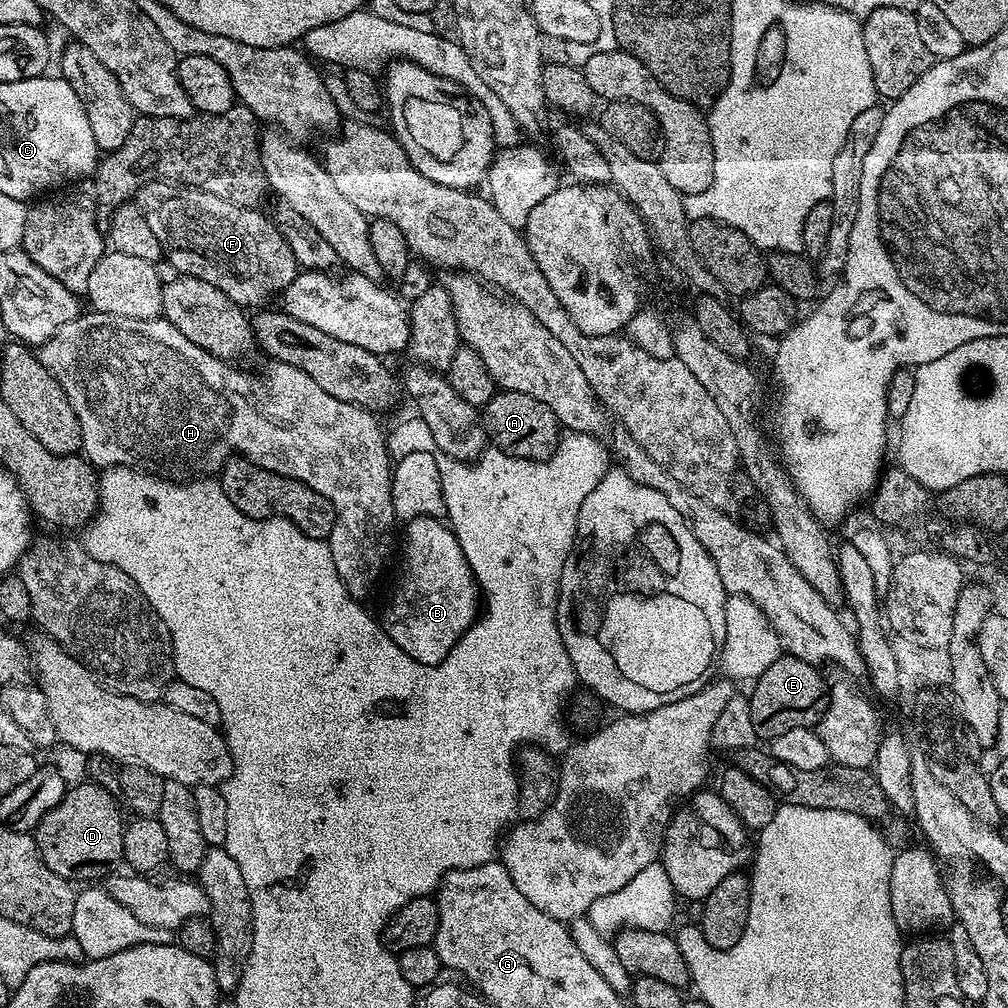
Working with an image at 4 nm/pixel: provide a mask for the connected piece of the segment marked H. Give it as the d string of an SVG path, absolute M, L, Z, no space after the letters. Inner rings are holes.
M88 310L70 322L66 322L66 326L62 326L47 342L39 345L38 355L42 366L46 366L46 370L50 370L50 374L54 374L54 378L62 386L74 414L78 414L78 422L82 426L82 438L84 439L83 455L88 463L97 469L143 466L148 470L158 470L161 477L180 482L186 477L202 478L215 475L219 473L225 461L234 455L242 455L244 459L254 462L260 468L284 477L288 475L288 460L296 460L297 480L300 477L300 460L308 460L308 480L305 480L303 484L317 490L318 494L327 498L337 512L335 526L332 527L331 537L327 541L331 557L334 558L334 570L338 571L338 578L342 578L346 590L350 590L353 598L365 598L364 596L371 594L372 587L375 586L376 579L379 578L380 571L383 570L384 563L387 562L388 555L392 552L392 531L395 530L397 524L392 492L392 458L388 456L386 442L375 413L368 411L367 408L358 407L357 404L342 402L341 399L334 398L332 394L327 394L314 378L303 373L296 366L290 366L289 363L273 361L269 363L270 366L265 374L249 375L236 368L237 365L218 359L209 351L202 350L190 338L186 338L182 330L178 330L169 320L163 318L139 320L129 316L115 316Z

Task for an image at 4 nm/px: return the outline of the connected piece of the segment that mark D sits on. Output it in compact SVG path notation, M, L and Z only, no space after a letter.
M83 782L76 787L69 787L67 791L65 791L64 797L58 802L58 806L54 806L50 809L47 814L40 819L40 823L37 824L34 829L34 839L38 846L38 850L40 851L42 862L46 862L46 866L50 866L50 870L54 870L54 874L58 874L63 880L69 882L77 882L76 880L90 880L86 882L96 882L98 881L96 879L98 879L99 876L101 876L101 878L107 877L109 873L115 869L112 867L114 867L116 863L119 865L124 858L124 829L126 827L126 820L123 820L123 818L120 817L119 807L121 808L121 805L118 803L117 797L111 796L109 792L102 790L97 784Z

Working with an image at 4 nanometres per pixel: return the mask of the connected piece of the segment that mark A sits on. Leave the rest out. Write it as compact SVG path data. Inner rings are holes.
M497 391L496 395L490 398L490 402L484 405L482 419L487 439L511 456L523 460L548 460L560 445L560 419L552 413L550 406L538 402L538 398L530 394Z

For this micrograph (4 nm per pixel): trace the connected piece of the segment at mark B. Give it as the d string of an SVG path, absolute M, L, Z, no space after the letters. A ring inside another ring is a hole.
M419 516L407 521L403 528L404 553L400 556L400 573L396 576L396 585L388 596L388 605L385 606L379 623L385 636L391 636L393 642L400 645L401 652L410 658L423 664L441 664L456 641L476 623L477 613L482 608L482 597L476 587L474 574L462 554L462 546L458 546L458 538L447 523L434 516Z

